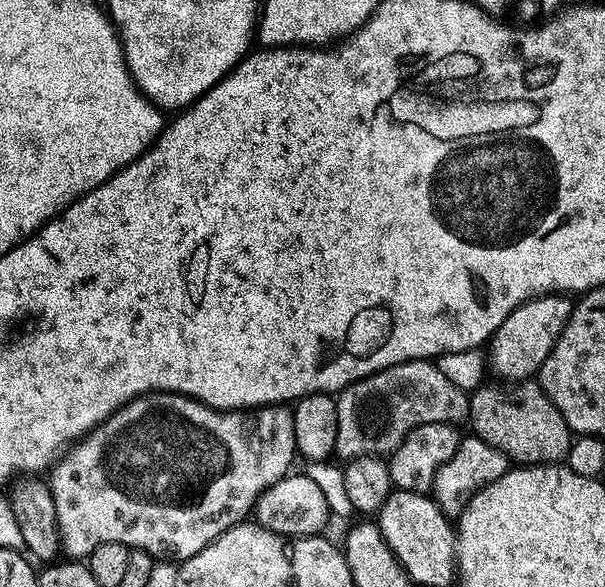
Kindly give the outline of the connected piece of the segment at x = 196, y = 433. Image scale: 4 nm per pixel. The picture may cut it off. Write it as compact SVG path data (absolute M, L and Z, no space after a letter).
M170 391L137 395L135 399L131 399L128 403L117 408L103 423L93 427L79 441L73 442L55 460L54 466L51 468L51 471L53 470L52 476L47 476L46 482L54 497L56 525L63 554L64 552L68 554L65 556L69 560L80 561L98 545L106 545L106 541L114 541L126 545L129 549L145 551L147 555L153 557L169 555L170 558L176 559L175 561L189 559L191 555L197 555L199 551L209 547L219 535L226 533L231 527L245 522L253 514L260 496L276 483L282 481L293 470L292 458L295 460L297 455L296 442L294 441L294 417L287 406L269 405L255 409L219 411L217 407L207 407L200 400L191 399L189 395L177 395Z

